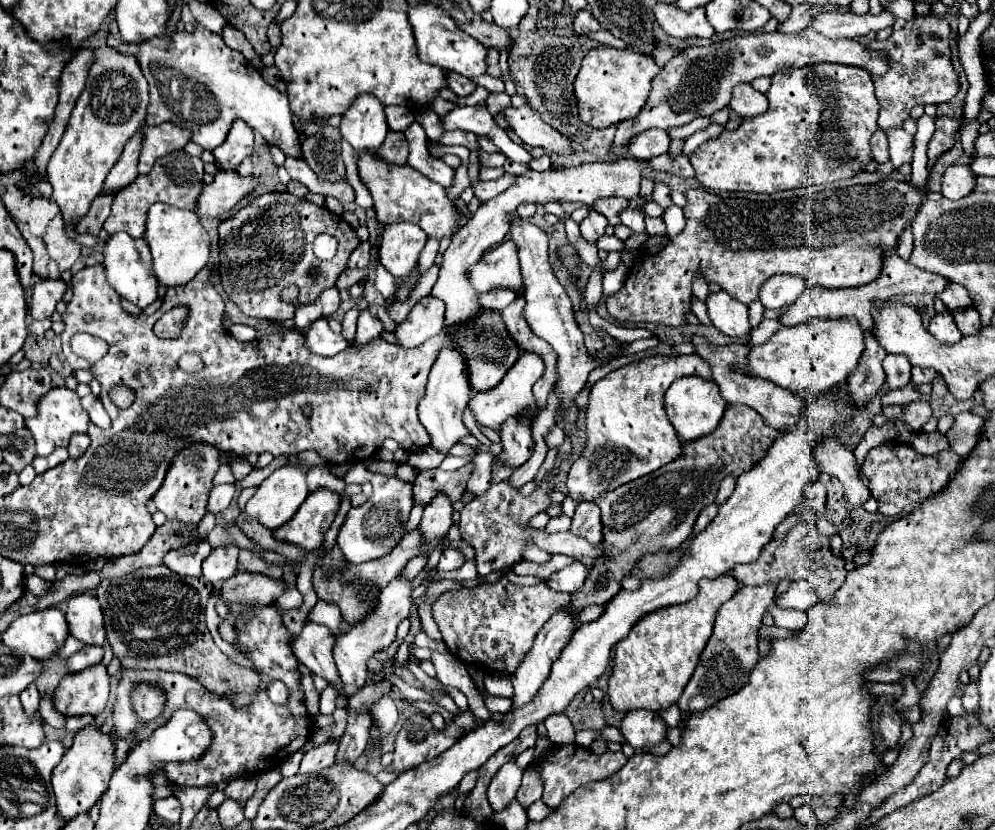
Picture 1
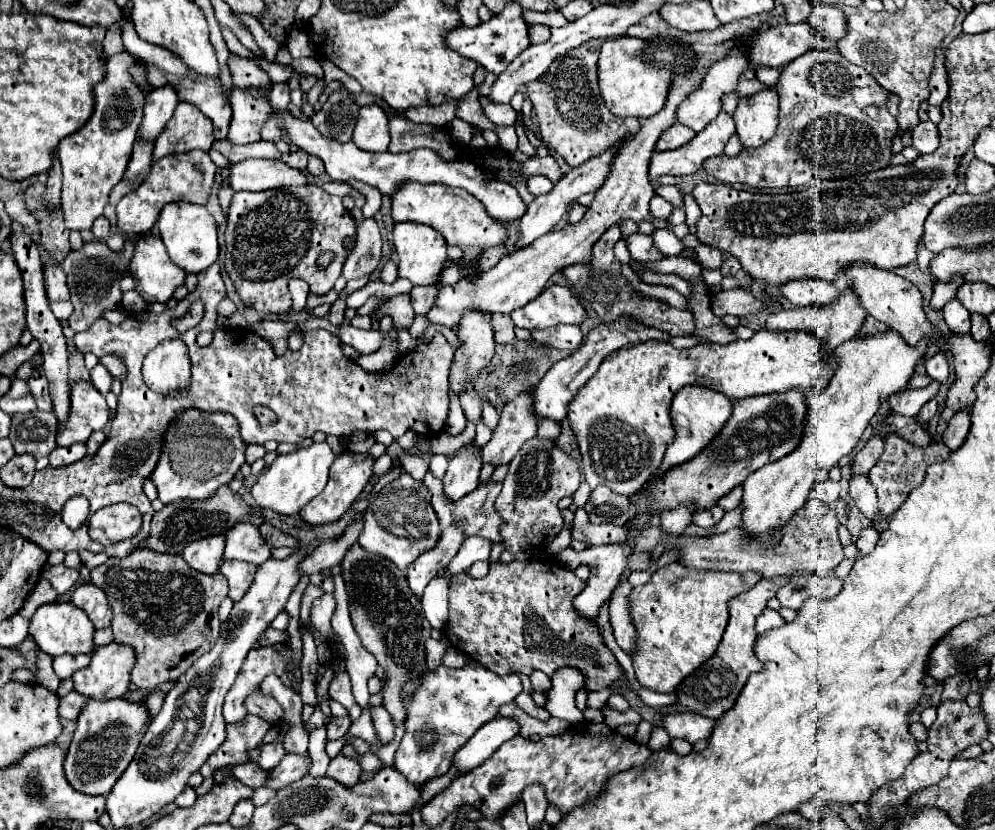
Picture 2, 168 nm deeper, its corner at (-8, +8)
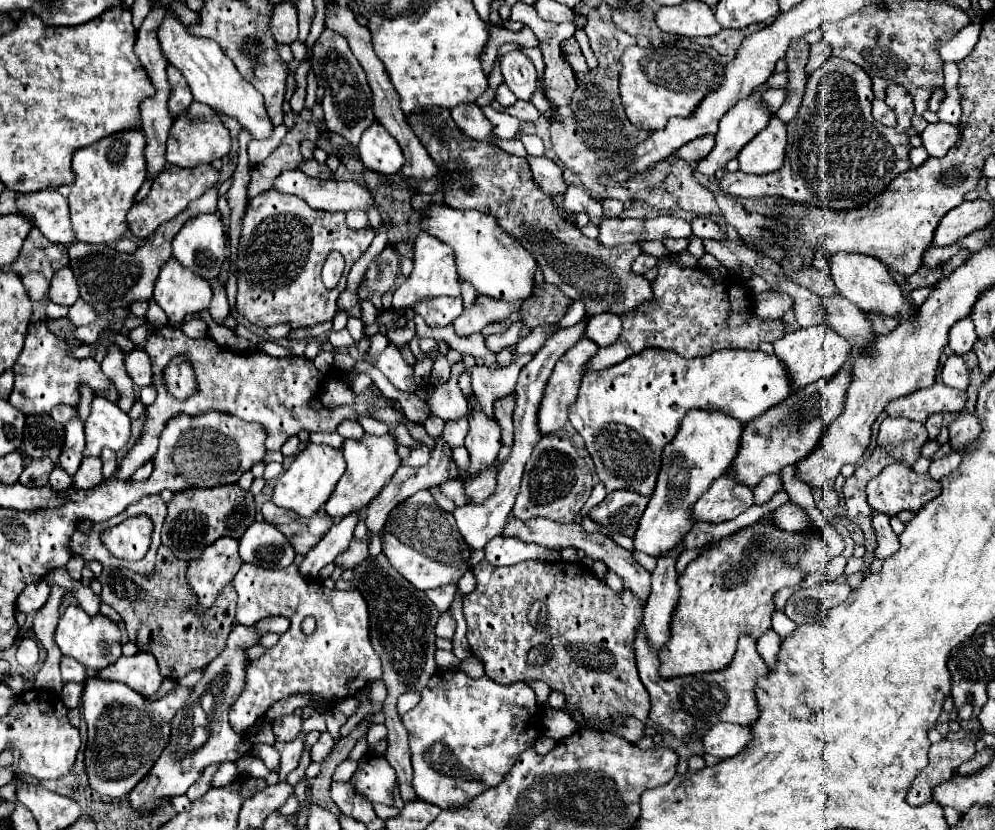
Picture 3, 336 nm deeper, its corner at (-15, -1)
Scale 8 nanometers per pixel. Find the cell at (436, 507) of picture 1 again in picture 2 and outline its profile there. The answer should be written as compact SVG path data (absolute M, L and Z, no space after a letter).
M466 444L450 460L450 466L442 478L444 496L450 502L456 502L462 496L470 494L472 490L476 490L480 468L482 468L482 464L480 464L480 460L476 460L476 456L480 456L480 450Z

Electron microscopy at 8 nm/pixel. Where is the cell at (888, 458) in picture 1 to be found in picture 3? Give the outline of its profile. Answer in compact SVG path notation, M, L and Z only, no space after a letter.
M889 465L887 469L881 471L881 475L877 475L869 485L867 485L867 501L869 505L879 511L885 513L889 517L893 517L895 513L903 511L903 509L913 509L919 511L925 503L929 503L931 499L935 499L941 493L941 485L939 481L931 479L929 473L919 475L915 473L911 467L907 465Z

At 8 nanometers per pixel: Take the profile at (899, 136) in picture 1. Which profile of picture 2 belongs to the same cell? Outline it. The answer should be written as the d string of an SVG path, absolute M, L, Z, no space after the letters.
M920 122L916 128L910 130L912 134L912 148L916 148L920 154L930 154L938 148L938 128L936 124Z

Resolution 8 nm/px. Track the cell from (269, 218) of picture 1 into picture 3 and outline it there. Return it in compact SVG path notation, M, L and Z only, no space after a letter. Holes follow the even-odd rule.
M267 191L255 197L245 211L241 241L239 241L239 279L237 279L237 313L257 327L271 327L289 323L293 329L313 327L317 323L331 321L337 313L337 299L345 289L345 277L351 265L369 249L375 233L373 229L353 231L345 225L345 213L323 213L311 209L297 195L287 195L279 191ZM331 251L339 251L345 257L343 279L337 289L327 291L321 281L321 269Z

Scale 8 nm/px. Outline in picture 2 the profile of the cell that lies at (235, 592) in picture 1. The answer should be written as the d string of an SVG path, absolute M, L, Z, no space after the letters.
M358 516L358 520L356 520L352 526L346 528L346 532L344 532L342 538L318 546L316 552L312 552L310 556L306 556L306 558L300 562L300 566L298 566L300 576L318 574L318 572L322 572L322 570L326 570L326 568L338 566L340 560L344 558L344 552L348 550L348 546L352 546L352 544L358 540L360 528L362 528L362 516Z

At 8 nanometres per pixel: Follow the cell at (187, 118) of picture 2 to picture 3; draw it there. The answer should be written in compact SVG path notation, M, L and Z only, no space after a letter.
M193 101L185 111L181 111L167 139L167 161L177 167L195 167L199 163L211 163L213 159L223 159L231 151L231 135L229 129L219 121L219 115L203 105Z

